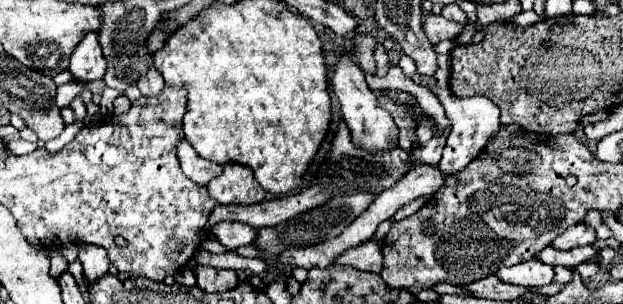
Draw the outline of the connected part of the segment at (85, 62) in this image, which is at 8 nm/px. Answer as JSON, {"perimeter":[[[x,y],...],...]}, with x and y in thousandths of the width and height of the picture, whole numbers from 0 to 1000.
{"perimeter":[[[143,102],[143,115],[130,122],[130,141],[117,161],[117,181],[111,188],[111,234],[127,266],[152,266],[169,247],[172,201],[162,174],[156,115]]]}

